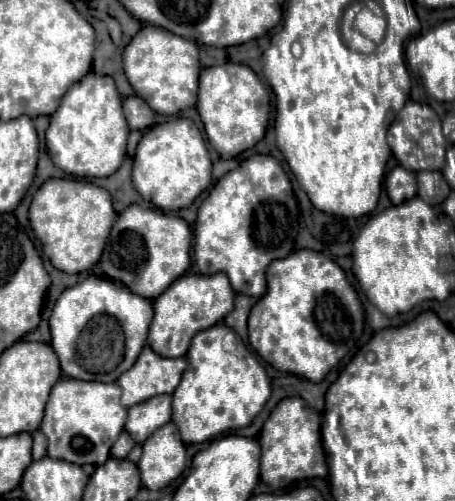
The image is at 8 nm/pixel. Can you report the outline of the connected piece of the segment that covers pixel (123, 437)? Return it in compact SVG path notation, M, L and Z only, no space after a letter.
M122 431L122 433L120 433L120 437L116 439L116 443L112 445L110 455L112 455L112 457L122 457L122 459L126 459L134 445L136 445L136 443L134 443L134 439L132 439L126 431Z

